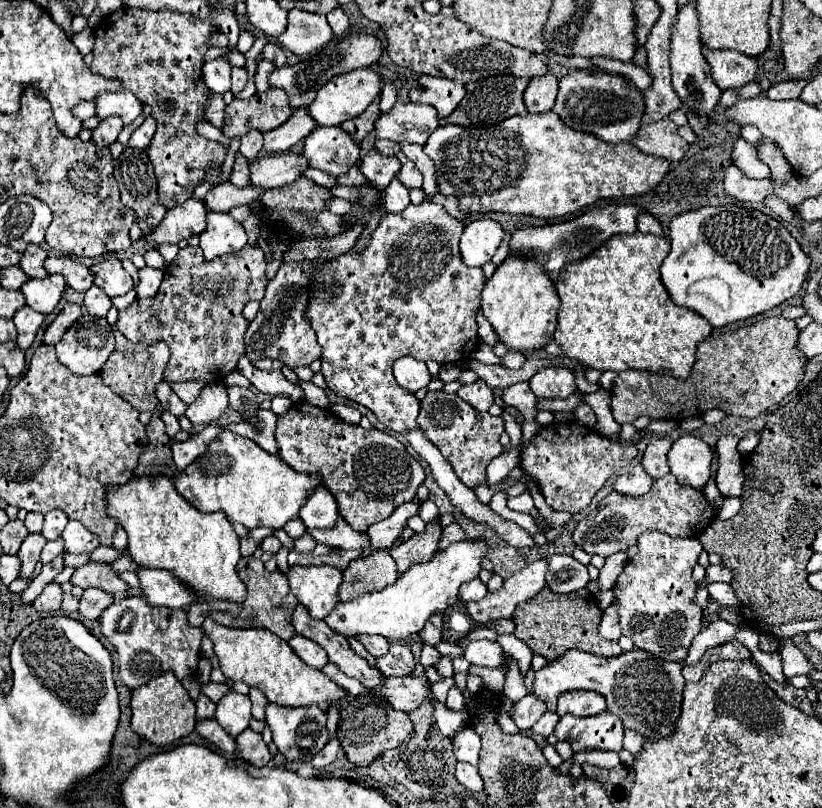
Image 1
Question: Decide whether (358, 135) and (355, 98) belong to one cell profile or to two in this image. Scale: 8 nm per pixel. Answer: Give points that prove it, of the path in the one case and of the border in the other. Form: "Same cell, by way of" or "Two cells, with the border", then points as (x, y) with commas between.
Two cells, with the border (338, 126), (344, 124), (349, 119), (359, 117), (361, 113), (365, 112), (365, 109), (369, 108), (369, 105), (373, 104), (373, 101), (379, 98)

